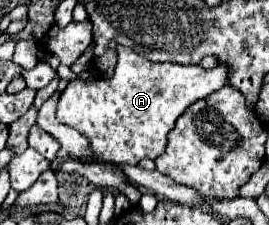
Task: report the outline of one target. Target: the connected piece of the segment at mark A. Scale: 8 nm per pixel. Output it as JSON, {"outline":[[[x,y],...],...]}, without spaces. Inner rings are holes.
{"outline":[[[119,47],[117,51],[119,61],[109,79],[95,79],[91,83],[75,79],[67,85],[57,103],[57,119],[85,135],[99,159],[137,165],[145,157],[155,159],[163,153],[167,133],[177,117],[195,101],[227,85],[229,69],[217,65],[205,71],[199,65],[153,63],[139,57],[133,49]]]}

